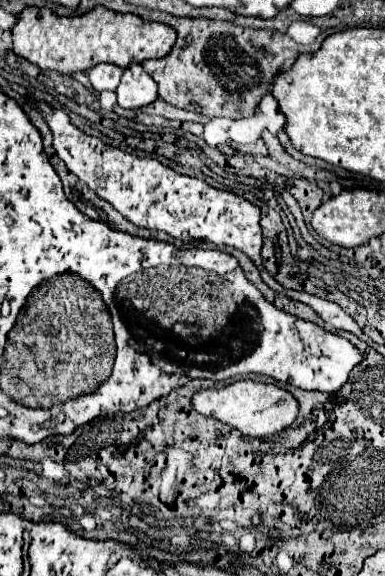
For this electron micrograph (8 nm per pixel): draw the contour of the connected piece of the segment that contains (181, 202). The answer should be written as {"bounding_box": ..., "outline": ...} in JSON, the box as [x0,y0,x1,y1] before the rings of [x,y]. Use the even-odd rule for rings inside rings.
{"bounding_box":[43,108,357,332],"outline":[[[47,108],[43,112],[45,122],[53,132],[53,148],[57,156],[69,164],[71,172],[75,172],[81,180],[87,182],[91,190],[97,192],[99,198],[107,200],[117,212],[121,212],[127,220],[141,228],[155,228],[171,234],[173,238],[183,238],[189,234],[191,240],[207,240],[221,246],[231,246],[245,252],[257,270],[261,272],[263,282],[307,306],[311,306],[325,322],[335,326],[337,330],[353,332],[357,328],[355,320],[335,302],[323,300],[315,294],[285,290],[261,264],[261,226],[259,226],[259,208],[253,206],[243,196],[231,194],[227,190],[211,188],[207,182],[199,178],[189,178],[173,172],[171,168],[163,166],[155,158],[141,158],[135,154],[127,154],[117,147],[103,144],[99,138],[87,136],[79,128],[75,128],[67,116],[67,112],[57,108]]]}

